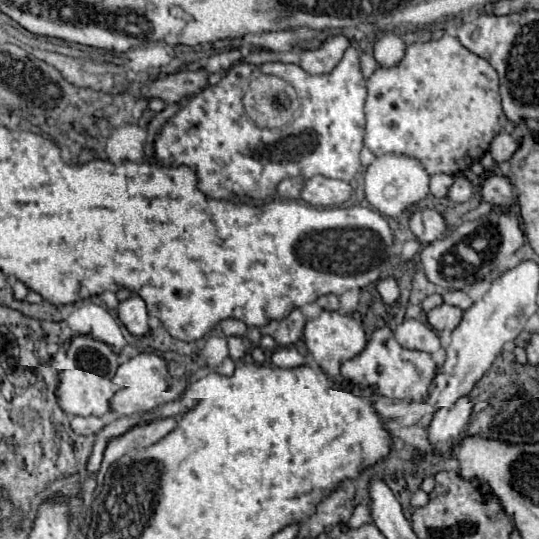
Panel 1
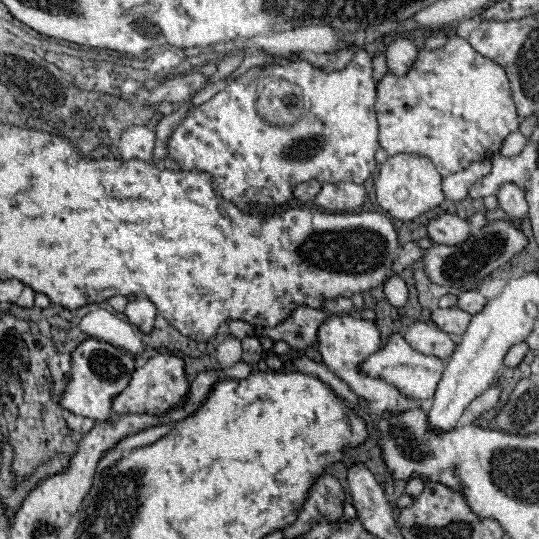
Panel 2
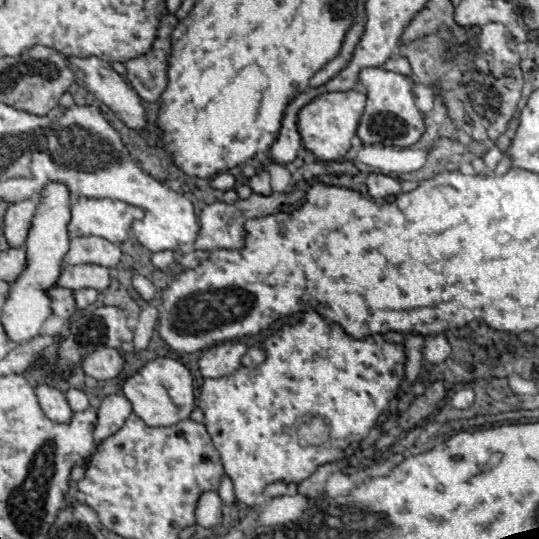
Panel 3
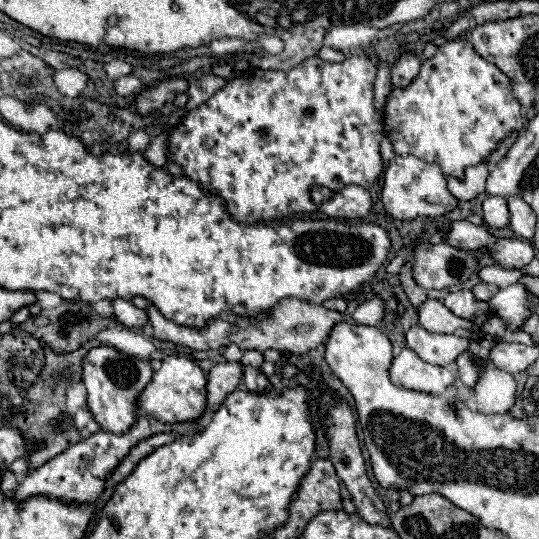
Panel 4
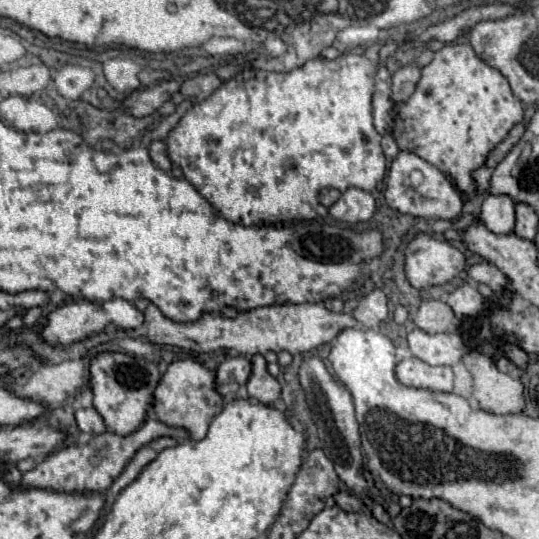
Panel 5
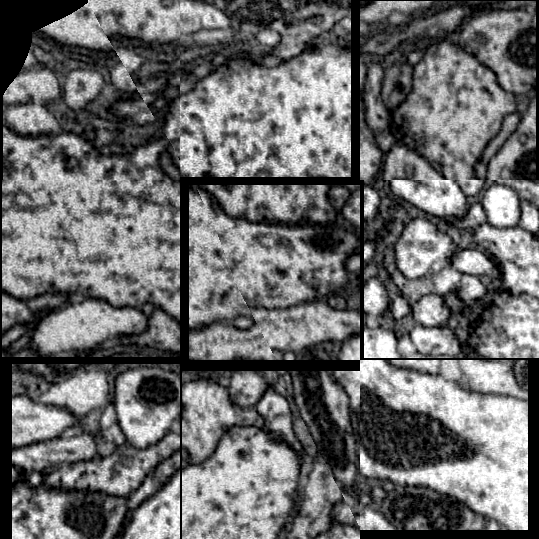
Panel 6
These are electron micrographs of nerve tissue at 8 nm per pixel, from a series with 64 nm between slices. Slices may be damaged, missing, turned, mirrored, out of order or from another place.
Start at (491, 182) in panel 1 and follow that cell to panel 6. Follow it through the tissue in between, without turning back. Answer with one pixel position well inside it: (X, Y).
(531, 216)

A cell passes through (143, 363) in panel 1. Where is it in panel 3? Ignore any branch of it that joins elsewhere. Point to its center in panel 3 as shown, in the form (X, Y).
(326, 124)

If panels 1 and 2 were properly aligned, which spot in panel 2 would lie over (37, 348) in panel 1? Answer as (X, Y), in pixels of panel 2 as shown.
(47, 349)

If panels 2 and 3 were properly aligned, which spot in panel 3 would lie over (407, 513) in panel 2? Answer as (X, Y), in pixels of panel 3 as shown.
(62, 82)

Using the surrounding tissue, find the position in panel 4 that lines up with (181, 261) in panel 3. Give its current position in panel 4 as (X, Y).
(351, 306)

